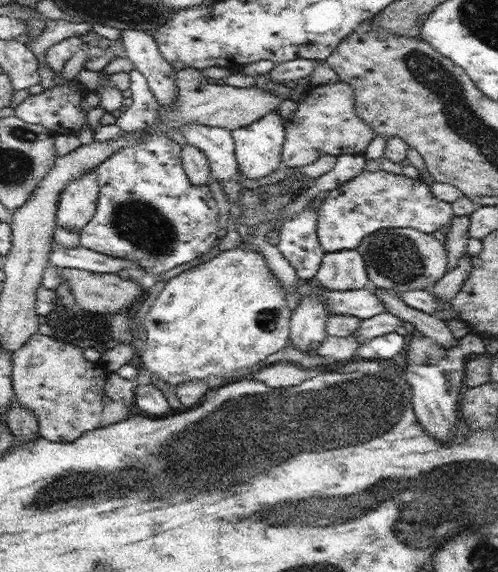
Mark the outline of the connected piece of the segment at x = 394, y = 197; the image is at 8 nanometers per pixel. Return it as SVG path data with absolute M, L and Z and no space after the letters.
M364 171L348 183L332 189L324 195L318 207L318 243L326 253L338 253L342 249L356 251L360 241L378 229L418 229L432 235L436 229L444 229L454 219L450 203L436 199L430 193L430 185L404 175L386 171Z

